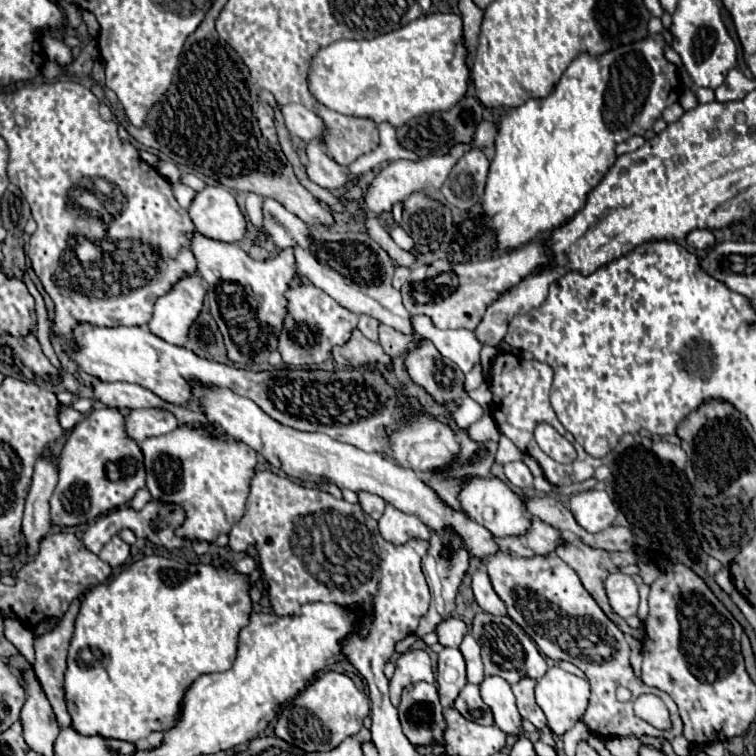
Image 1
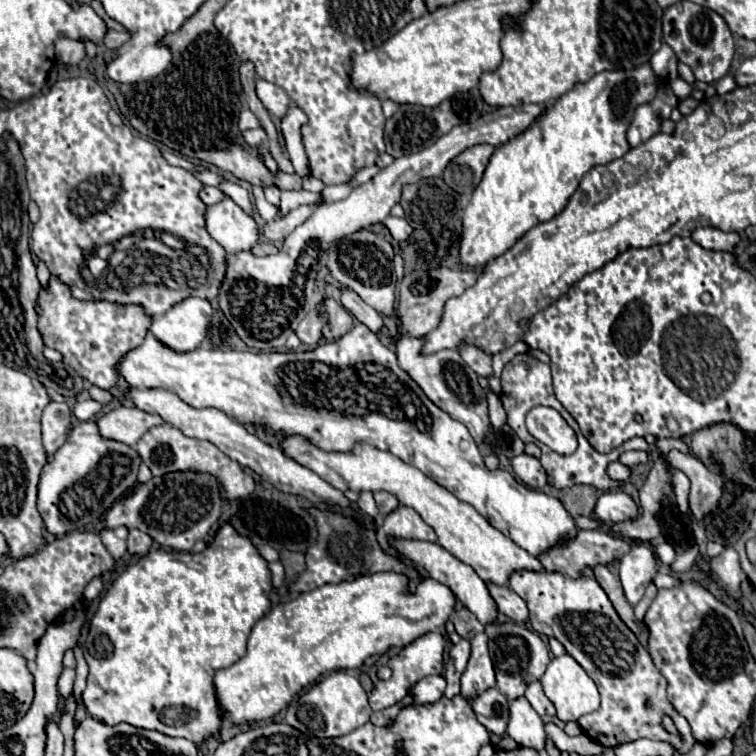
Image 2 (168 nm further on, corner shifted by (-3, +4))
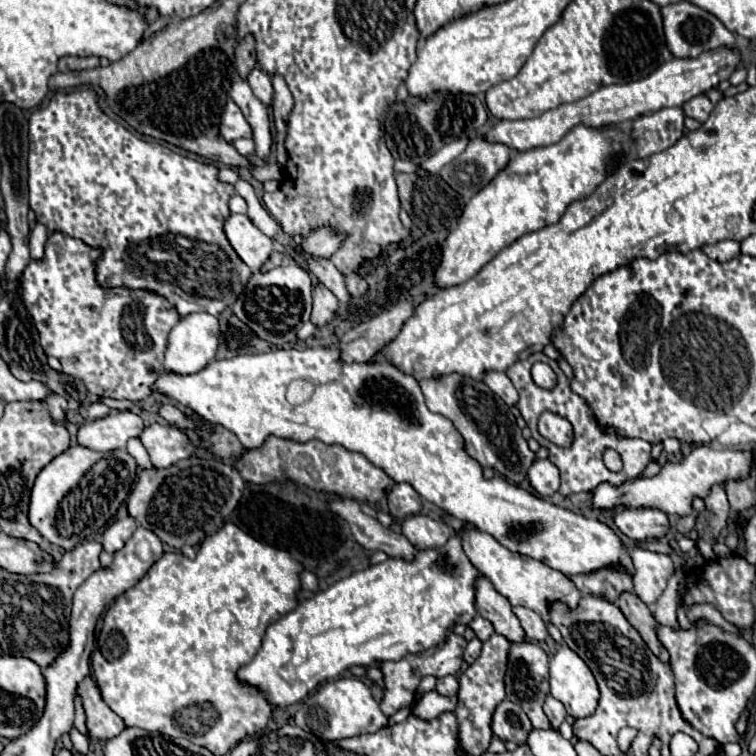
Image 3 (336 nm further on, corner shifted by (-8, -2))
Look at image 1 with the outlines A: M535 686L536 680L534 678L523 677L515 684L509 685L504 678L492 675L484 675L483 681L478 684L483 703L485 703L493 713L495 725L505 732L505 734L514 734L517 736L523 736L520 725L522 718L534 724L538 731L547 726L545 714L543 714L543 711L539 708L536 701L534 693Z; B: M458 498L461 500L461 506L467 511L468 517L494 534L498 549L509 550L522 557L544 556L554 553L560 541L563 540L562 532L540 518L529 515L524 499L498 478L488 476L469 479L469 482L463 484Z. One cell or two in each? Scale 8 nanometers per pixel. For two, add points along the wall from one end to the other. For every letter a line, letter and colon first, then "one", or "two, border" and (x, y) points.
A: two, border (511, 685), (516, 708), (522, 717)
B: two, border (529, 515), (527, 517), (529, 525), (519, 535), (494, 536)

